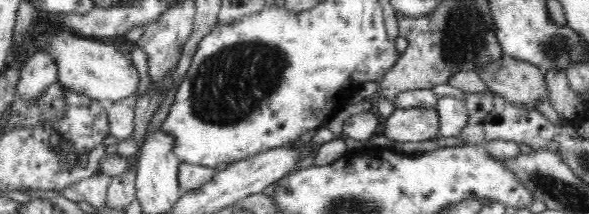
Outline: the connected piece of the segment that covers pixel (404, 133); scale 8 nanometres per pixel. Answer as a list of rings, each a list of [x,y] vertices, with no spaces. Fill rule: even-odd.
[[[433,107],[395,108],[380,132],[397,142],[414,142],[435,138],[439,128],[438,111]]]

